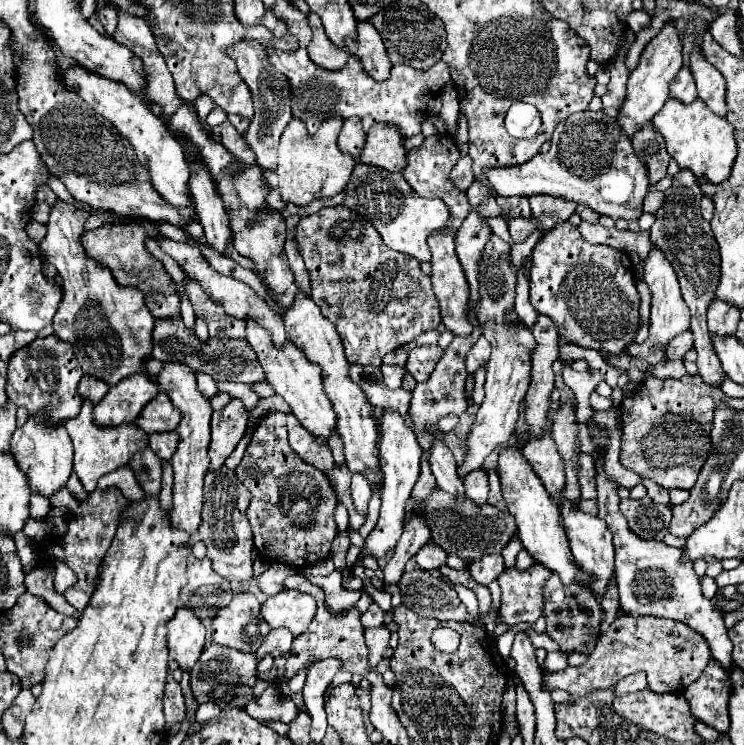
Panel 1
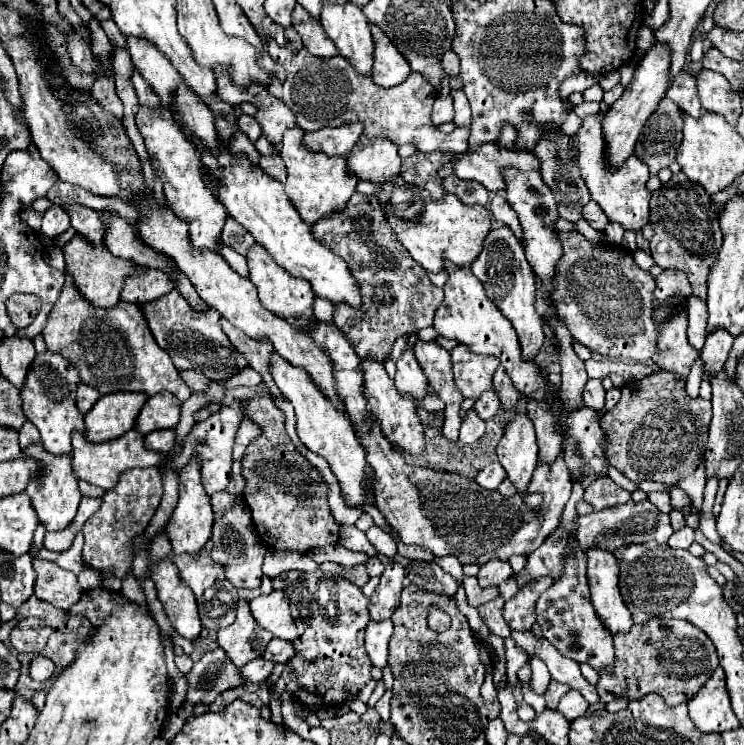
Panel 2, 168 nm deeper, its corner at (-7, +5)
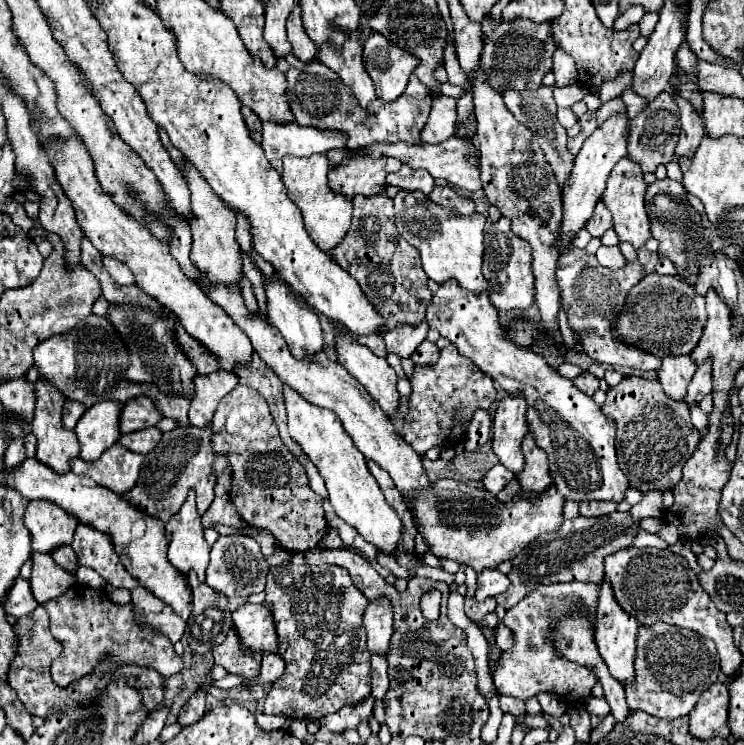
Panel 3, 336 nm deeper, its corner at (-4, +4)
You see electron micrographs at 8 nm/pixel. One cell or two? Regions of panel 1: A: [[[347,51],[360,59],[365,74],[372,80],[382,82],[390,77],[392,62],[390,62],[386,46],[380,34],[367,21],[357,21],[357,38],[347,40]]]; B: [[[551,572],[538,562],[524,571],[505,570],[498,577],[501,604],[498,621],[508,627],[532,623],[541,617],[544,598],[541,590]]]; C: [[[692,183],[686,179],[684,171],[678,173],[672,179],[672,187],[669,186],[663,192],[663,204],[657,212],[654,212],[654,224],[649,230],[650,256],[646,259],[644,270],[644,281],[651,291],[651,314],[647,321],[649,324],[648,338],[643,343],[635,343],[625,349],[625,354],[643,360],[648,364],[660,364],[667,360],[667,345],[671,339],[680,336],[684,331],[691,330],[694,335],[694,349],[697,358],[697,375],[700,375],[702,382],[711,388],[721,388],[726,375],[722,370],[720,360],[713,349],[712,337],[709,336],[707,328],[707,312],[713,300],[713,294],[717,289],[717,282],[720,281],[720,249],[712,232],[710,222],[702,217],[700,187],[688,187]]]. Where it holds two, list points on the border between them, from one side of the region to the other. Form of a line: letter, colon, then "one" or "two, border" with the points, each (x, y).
A: one
B: one
C: two, border (651, 249), (656, 248), (675, 273), (681, 296), (690, 316), (690, 329)

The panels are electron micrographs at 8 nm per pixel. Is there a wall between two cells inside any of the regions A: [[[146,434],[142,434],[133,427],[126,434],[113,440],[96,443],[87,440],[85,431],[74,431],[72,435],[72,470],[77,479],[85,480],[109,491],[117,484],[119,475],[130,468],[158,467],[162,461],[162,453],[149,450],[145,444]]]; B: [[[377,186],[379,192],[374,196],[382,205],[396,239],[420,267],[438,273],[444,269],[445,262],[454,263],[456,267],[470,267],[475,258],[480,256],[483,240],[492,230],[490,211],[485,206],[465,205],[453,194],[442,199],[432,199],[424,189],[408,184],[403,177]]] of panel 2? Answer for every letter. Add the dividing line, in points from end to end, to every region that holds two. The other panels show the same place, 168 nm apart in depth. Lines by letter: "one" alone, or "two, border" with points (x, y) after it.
A: one
B: one

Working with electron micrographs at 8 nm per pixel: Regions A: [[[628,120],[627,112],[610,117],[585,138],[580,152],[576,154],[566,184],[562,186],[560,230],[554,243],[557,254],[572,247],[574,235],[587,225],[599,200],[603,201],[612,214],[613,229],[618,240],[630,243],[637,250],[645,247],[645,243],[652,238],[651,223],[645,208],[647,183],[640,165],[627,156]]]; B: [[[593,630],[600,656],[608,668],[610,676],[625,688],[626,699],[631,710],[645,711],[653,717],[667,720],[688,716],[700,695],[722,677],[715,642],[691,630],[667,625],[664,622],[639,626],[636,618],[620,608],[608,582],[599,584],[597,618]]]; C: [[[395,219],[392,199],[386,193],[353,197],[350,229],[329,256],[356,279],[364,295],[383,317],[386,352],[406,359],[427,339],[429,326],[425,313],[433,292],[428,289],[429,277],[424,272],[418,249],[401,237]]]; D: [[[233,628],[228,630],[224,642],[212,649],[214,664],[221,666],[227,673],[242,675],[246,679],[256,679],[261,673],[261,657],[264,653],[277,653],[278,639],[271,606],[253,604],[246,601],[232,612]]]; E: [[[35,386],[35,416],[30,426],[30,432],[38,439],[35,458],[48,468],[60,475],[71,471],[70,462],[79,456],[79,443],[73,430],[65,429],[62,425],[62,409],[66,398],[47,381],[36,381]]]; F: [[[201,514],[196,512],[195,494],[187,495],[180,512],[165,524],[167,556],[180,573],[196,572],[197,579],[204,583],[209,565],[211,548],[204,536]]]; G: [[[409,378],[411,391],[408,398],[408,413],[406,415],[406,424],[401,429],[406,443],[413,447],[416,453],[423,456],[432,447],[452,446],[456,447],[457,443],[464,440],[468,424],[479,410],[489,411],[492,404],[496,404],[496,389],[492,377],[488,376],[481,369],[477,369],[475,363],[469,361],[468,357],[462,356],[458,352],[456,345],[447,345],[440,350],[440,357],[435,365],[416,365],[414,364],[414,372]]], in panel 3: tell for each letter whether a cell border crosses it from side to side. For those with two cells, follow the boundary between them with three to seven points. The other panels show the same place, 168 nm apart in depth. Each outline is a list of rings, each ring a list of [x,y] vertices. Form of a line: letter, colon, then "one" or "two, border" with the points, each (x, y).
A: two, border (626, 156), (609, 172), (605, 180), (605, 188), (601, 193), (601, 199)
B: two, border (639, 626), (636, 631), (635, 641), (634, 681), (625, 688)
C: two, border (424, 320), (417, 324), (399, 323), (394, 328), (386, 331)
D: two, border (232, 628), (235, 630), (239, 645), (246, 653), (261, 654)
E: one
F: one
G: one

